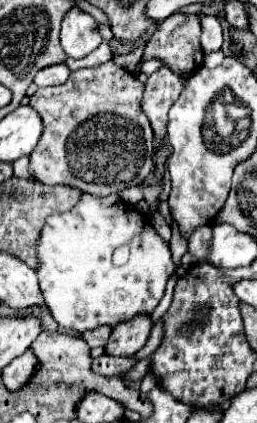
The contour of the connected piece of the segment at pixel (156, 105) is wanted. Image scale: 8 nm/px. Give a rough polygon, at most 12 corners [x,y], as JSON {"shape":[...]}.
{"shape":[[167,66],[149,76],[141,108],[157,140],[189,76]]}

